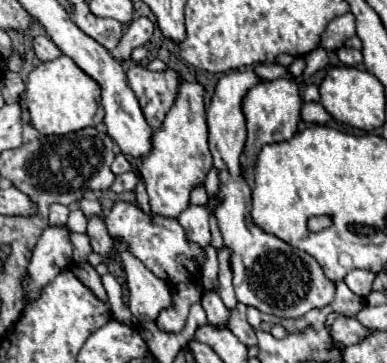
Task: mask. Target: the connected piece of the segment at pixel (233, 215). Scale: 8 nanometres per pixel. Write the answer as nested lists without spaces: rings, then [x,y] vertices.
[[[242,69],[224,75],[218,81],[212,101],[206,109],[210,151],[214,157],[214,167],[220,169],[222,205],[216,209],[216,219],[224,237],[224,245],[232,249],[232,273],[238,301],[276,317],[302,317],[306,311],[324,307],[334,299],[334,283],[324,275],[314,257],[294,249],[276,235],[266,233],[252,221],[250,187],[240,175],[240,153],[246,143],[246,121],[240,109],[240,101],[244,99],[244,93],[248,93],[248,89],[260,81],[262,79],[254,73],[254,69]]]

